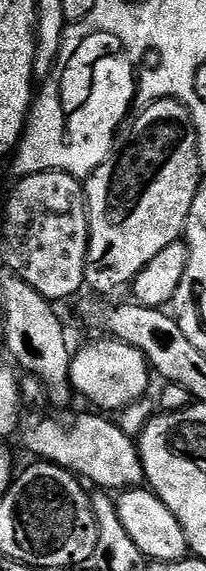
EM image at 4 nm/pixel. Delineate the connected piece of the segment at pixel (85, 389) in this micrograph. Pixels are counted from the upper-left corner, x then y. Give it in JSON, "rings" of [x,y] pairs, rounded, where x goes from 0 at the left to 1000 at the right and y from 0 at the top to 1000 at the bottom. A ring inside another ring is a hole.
{"rings":[[[490,595],[354,620],[340,637],[345,680],[485,715],[471,718],[573,723],[704,697],[699,688],[718,681],[738,657],[689,616],[621,608],[592,597]]]}

